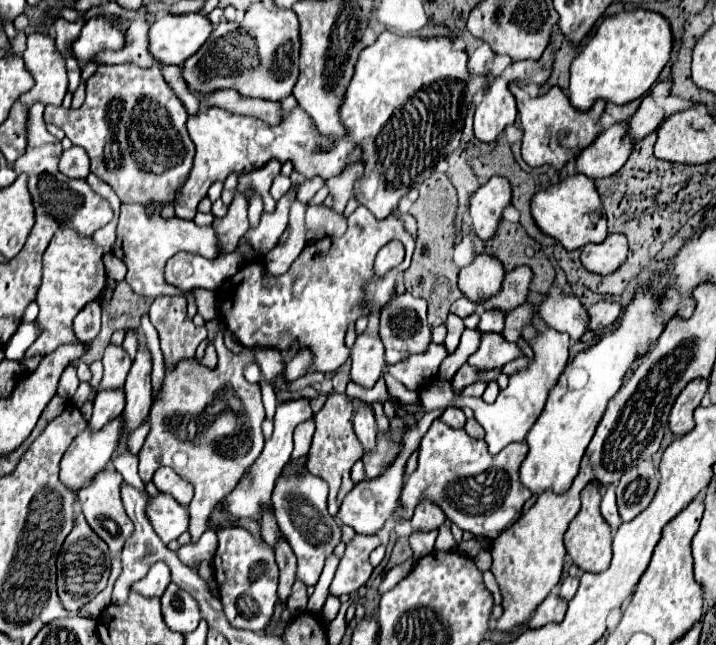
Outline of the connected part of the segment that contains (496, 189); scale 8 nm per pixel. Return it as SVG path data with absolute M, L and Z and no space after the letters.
M493 176L469 198L473 230L481 240L489 240L501 222L503 208L511 202L511 186L503 176Z

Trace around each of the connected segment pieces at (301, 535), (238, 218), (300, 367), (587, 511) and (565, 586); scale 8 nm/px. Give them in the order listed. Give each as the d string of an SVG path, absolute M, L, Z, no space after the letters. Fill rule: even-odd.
M307 470L293 472L289 476L279 476L273 488L273 508L277 516L279 530L291 540L291 548L297 556L297 578L307 586L315 586L325 558L333 552L333 548L341 542L341 530L333 516L327 514L327 482L311 476Z
M235 194L233 204L229 206L229 212L223 220L215 220L213 228L219 236L219 242L223 246L223 252L235 250L239 236L247 232L249 222L247 222L247 200L241 194Z
M301 352L299 356L295 356L291 362L285 364L285 372L283 372L283 380L289 384L297 378L301 378L305 374L305 368L311 366L311 354L309 352Z
M589 484L583 494L581 494L581 510L579 514L575 516L573 524L569 526L569 530L565 532L565 548L567 548L567 554L573 558L573 564L585 572L603 572L609 568L609 562L611 562L611 530L607 526L607 522L603 520L601 512L599 512L599 500L601 500L601 494L599 494L599 488L595 484Z
M571 576L563 578L563 582L559 584L559 598L565 600L565 602L569 602L575 596L577 586L579 586L579 578L571 578Z

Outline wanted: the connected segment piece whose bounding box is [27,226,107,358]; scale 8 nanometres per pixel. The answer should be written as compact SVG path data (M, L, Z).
M59 228L53 234L53 240L43 254L43 284L37 294L39 304L39 318L43 332L27 350L27 358L35 354L51 354L61 344L77 342L73 334L73 318L83 310L89 302L101 298L107 286L107 276L103 268L103 250L93 244L93 238L79 236L73 228Z

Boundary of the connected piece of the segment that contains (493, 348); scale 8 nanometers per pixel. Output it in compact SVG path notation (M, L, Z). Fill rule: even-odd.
M485 334L481 338L479 350L469 358L469 366L477 372L487 372L505 366L509 360L521 356L517 344L507 342L501 334Z

